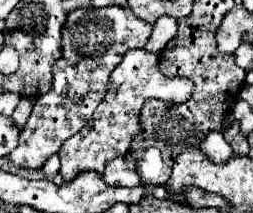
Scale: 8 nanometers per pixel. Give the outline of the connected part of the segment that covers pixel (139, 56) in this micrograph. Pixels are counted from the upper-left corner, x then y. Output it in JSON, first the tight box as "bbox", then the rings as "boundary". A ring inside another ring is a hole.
{"bbox":[58,49,192,181],"boundary":[[[130,49],[130,53],[122,55],[120,65],[114,67],[108,81],[108,91],[98,109],[92,113],[92,119],[70,139],[62,143],[58,151],[60,157],[60,175],[64,181],[72,181],[80,171],[98,171],[102,173],[104,163],[126,155],[130,149],[132,137],[140,131],[138,115],[146,97],[158,97],[170,103],[182,103],[192,93],[192,81],[184,77],[164,77],[158,69],[158,55],[152,55],[144,49]]]}

